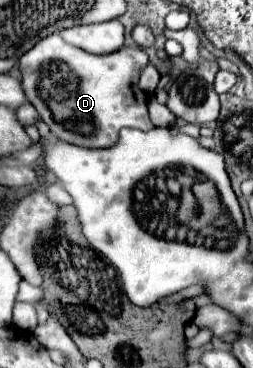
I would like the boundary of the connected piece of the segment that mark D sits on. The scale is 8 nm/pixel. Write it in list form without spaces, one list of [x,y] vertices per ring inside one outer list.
[[[54,33],[20,57],[22,89],[58,139],[78,147],[102,149],[118,141],[122,127],[140,131],[154,127],[148,117],[148,95],[138,89],[138,79],[146,65],[148,55],[138,47],[122,47],[110,55],[92,55],[68,45]]]

